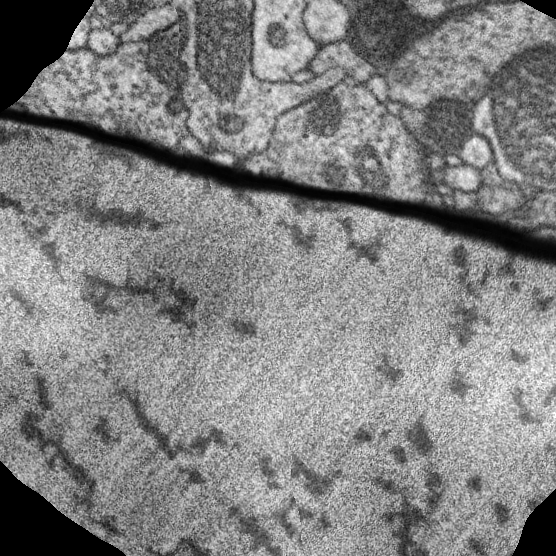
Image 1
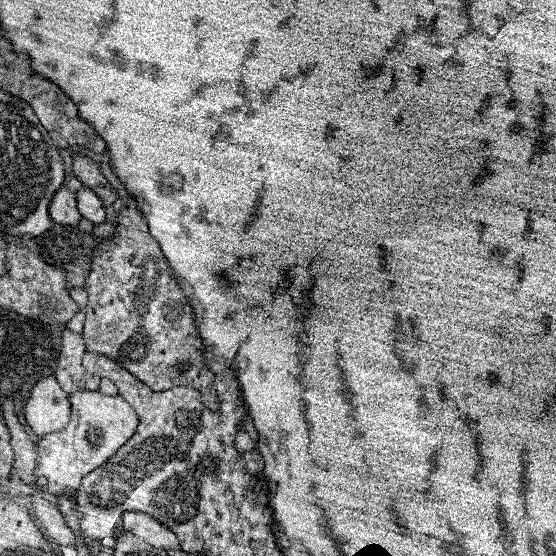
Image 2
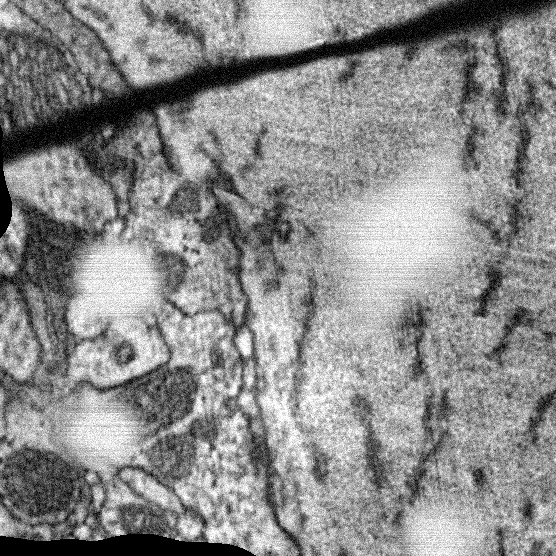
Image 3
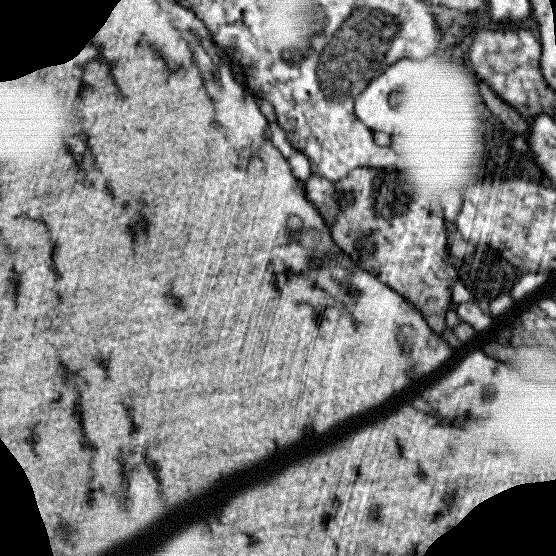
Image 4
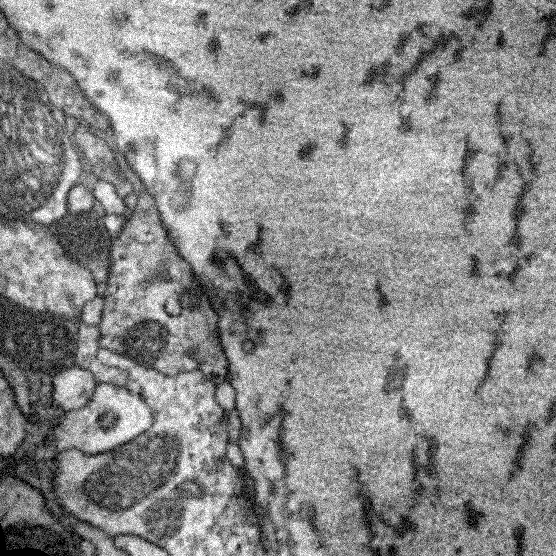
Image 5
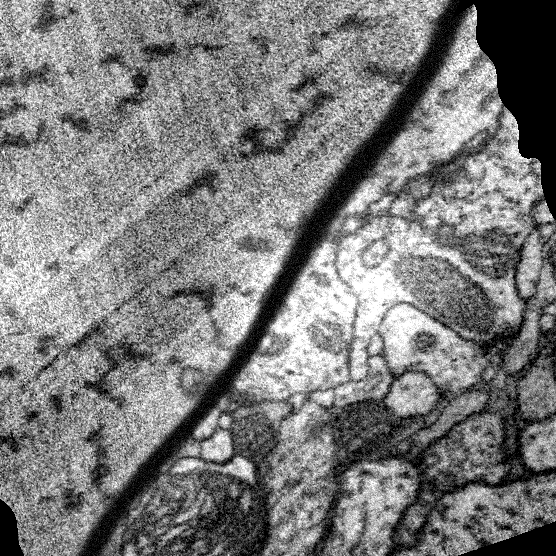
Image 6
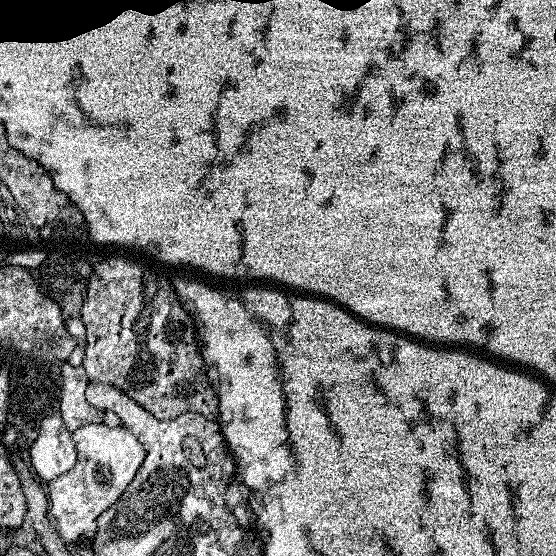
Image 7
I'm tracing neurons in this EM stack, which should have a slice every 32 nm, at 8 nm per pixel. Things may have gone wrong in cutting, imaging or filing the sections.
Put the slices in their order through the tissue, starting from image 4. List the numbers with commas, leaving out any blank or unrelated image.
4, 5, 3, 1, 6, 2, 7

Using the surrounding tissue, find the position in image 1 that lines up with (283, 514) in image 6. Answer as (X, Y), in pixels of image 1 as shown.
(498, 48)

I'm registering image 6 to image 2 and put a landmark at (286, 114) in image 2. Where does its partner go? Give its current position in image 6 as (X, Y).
(53, 317)

